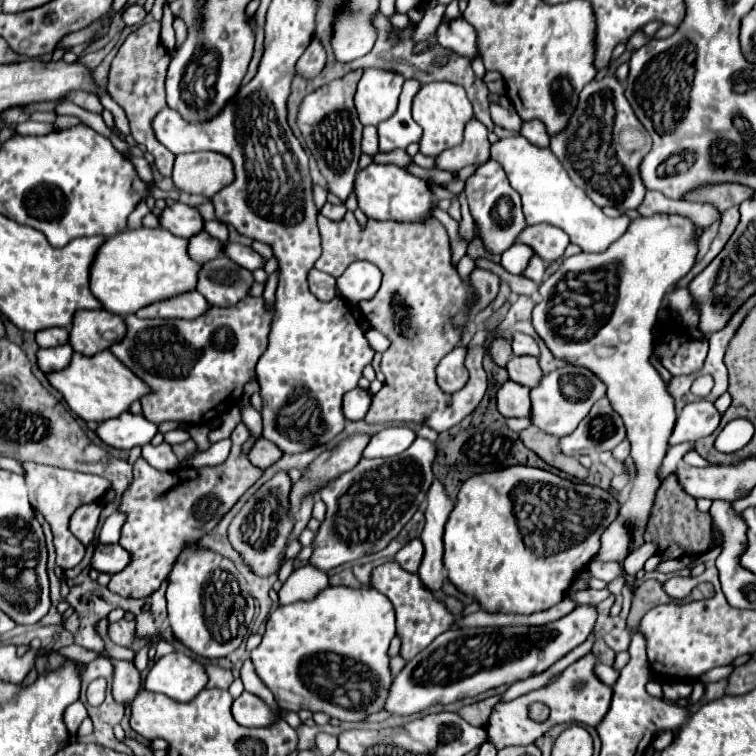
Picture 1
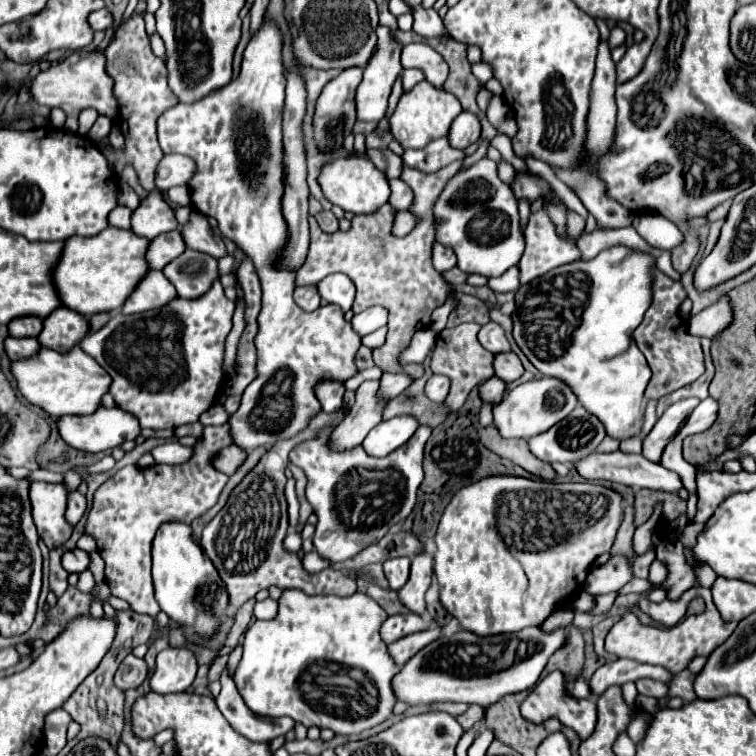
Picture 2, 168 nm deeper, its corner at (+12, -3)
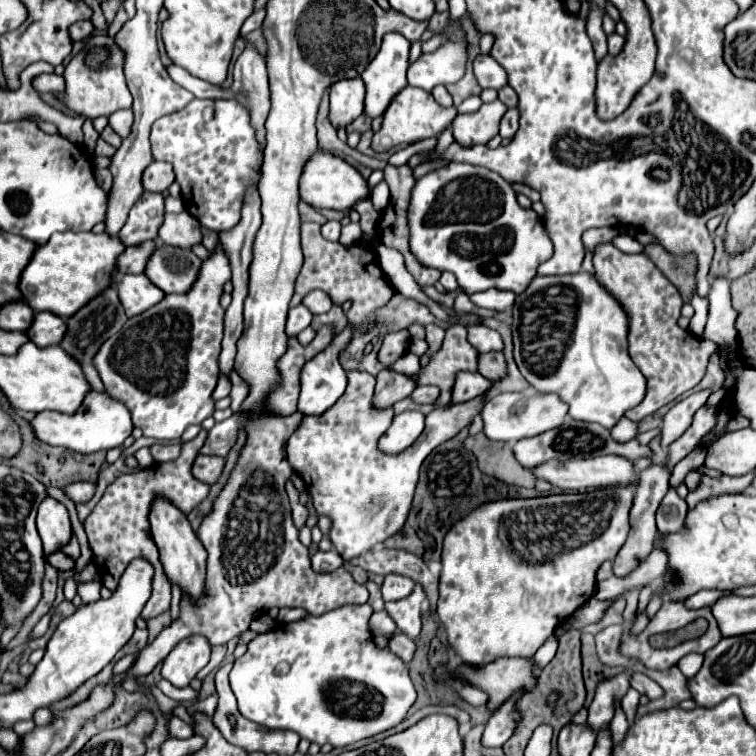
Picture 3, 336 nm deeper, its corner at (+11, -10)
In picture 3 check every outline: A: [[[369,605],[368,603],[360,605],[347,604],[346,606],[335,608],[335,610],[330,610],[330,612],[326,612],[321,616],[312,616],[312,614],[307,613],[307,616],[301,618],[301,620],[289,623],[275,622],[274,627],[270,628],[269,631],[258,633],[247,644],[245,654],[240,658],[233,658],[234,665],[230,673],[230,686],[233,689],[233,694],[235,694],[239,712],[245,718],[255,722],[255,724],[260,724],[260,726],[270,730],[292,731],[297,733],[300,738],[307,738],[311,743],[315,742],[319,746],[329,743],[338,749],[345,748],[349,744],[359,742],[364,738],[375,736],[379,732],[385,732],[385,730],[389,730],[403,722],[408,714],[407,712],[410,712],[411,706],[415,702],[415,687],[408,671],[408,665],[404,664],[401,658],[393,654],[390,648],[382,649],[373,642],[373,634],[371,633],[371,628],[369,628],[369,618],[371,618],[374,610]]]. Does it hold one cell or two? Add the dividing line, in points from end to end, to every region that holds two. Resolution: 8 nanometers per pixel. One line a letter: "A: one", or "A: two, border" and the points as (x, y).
A: one

